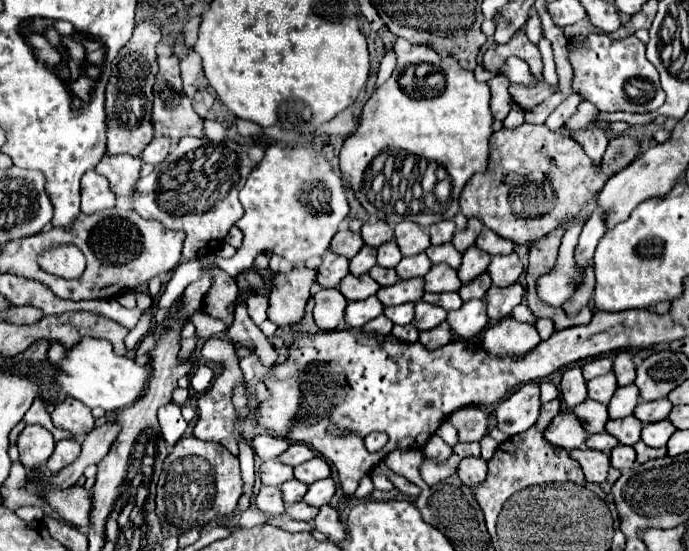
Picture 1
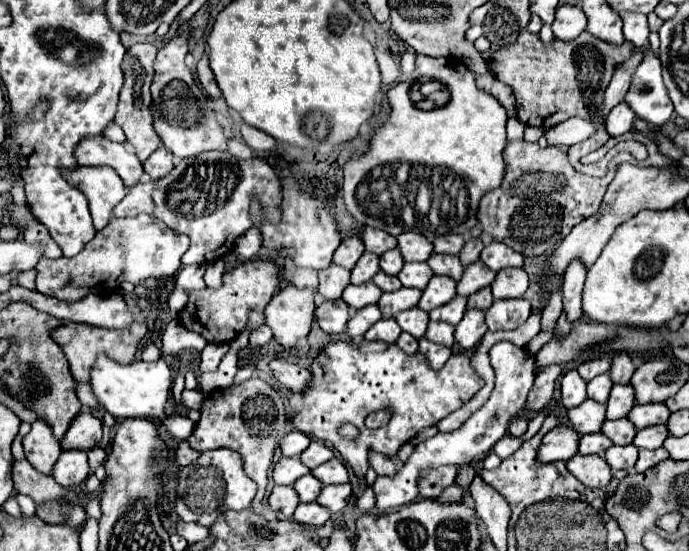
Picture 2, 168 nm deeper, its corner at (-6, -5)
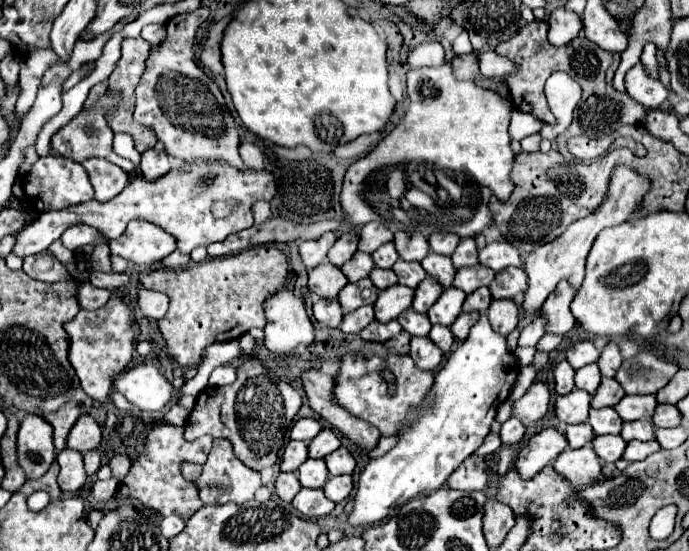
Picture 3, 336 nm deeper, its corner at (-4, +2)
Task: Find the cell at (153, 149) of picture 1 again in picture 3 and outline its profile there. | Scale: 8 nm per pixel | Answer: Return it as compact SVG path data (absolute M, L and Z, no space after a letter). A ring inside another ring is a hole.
M157 144L155 148L143 152L143 158L141 158L141 174L153 182L161 176L165 176L169 170L171 170L171 164L169 164L169 154L165 152L165 148L161 144Z

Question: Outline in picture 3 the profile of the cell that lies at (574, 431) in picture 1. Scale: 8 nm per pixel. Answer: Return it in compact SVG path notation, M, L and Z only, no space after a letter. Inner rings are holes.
M547 428L535 436L517 452L513 468L525 480L533 478L543 466L551 464L567 448L567 438L555 428Z

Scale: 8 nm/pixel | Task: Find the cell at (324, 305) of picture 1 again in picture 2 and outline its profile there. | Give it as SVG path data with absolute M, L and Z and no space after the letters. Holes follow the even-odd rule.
M343 299L335 301L325 301L315 309L315 317L319 321L319 327L325 333L343 333L349 321L349 305Z

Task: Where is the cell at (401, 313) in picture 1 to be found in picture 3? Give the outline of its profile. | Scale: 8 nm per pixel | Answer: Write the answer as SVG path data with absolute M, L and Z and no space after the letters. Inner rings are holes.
M407 308L397 322L403 326L405 332L409 332L411 336L427 336L431 330L431 322L427 318L427 314L419 314L413 308Z

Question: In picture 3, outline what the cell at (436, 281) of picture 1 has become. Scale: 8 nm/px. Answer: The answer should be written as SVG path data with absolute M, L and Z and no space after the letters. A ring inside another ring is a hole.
M427 276L415 290L415 298L413 298L413 310L415 312L427 312L435 302L437 298L441 296L443 288L431 278Z

